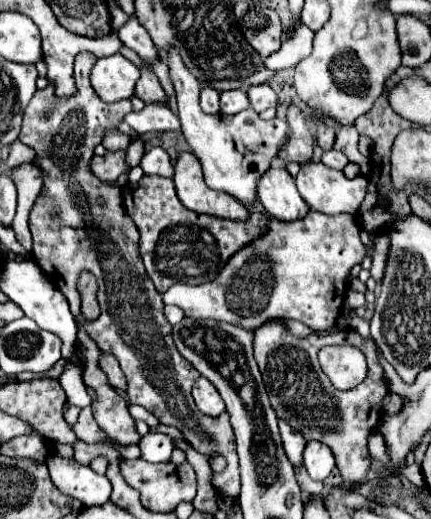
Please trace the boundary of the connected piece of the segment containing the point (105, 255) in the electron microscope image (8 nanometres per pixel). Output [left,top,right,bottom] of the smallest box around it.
[19,53,239,497]

